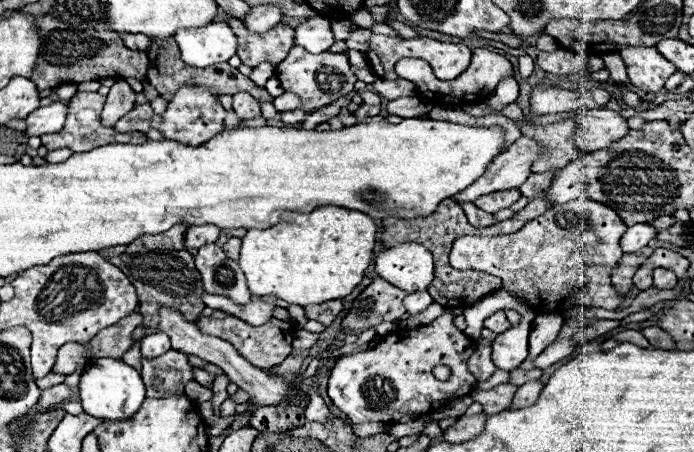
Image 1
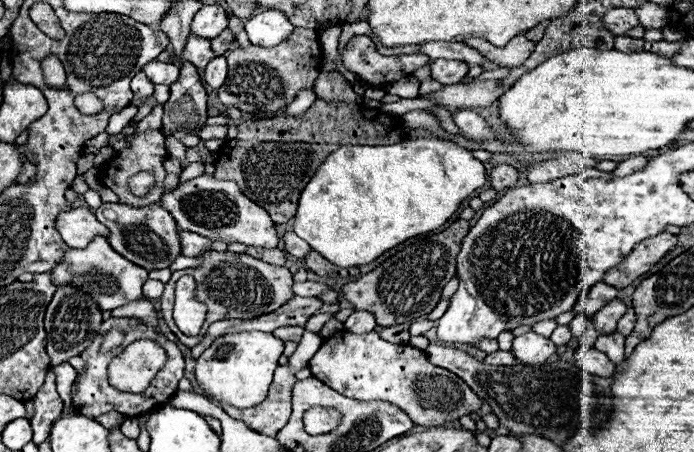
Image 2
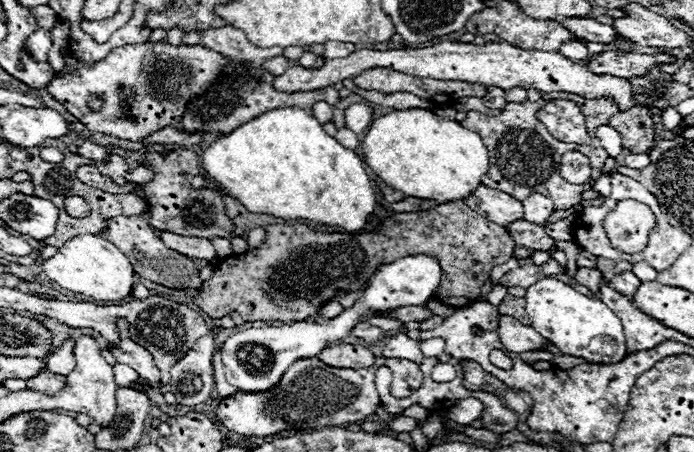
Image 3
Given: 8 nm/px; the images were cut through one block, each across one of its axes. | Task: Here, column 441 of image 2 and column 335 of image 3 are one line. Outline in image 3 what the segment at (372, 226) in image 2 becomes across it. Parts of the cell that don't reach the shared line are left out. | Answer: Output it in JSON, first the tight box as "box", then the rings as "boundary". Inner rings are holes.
{"box":[202,108,376,232],"boundary":[[[276,108],[242,124],[236,132],[212,142],[204,150],[202,168],[254,214],[270,214],[282,220],[310,220],[320,226],[338,226],[346,232],[362,230],[374,220],[376,192],[364,162],[354,150],[344,148],[336,138],[328,136],[322,124],[302,108]]]}

